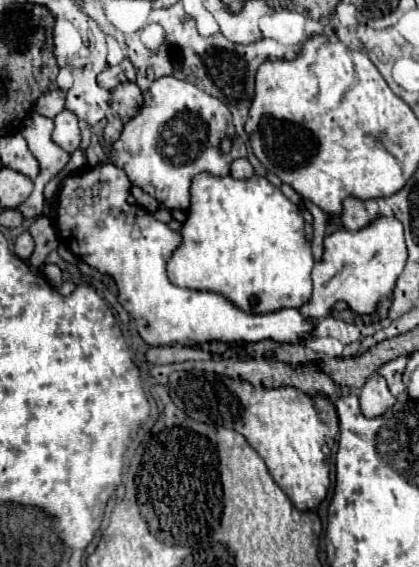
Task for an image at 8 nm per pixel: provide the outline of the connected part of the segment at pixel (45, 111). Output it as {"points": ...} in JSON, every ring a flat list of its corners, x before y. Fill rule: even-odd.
{"points":[[51,90,39,96,35,102,35,112,47,118,55,118,65,108,65,90]]}

